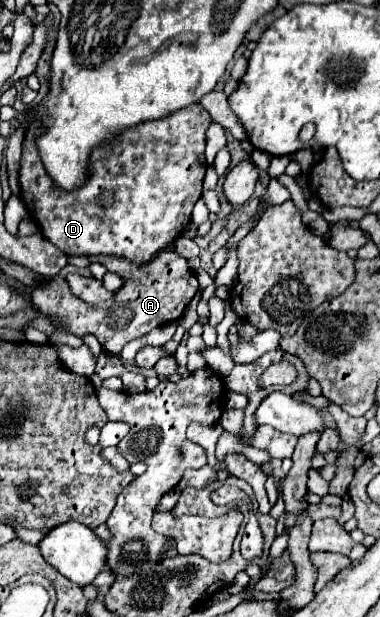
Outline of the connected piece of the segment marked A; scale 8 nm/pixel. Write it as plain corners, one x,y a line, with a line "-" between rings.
160,250
148,264
134,264
126,258
116,256
100,256
100,264
104,264
110,272
116,272
126,280
118,294
114,294
114,298
96,306
84,304
80,298
68,292
66,280
56,276
50,282
44,282
34,288
32,302
40,316
48,318
50,322
56,322
56,326
66,332
70,330
78,338
86,334
96,336
104,352
110,354
120,354
126,342
148,334
156,326
178,320
198,290
198,280
190,272
188,262
178,252

